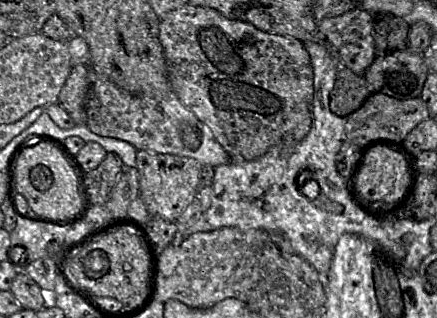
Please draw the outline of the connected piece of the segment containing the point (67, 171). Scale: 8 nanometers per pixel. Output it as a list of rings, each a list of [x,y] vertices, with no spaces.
[[[40,143],[25,150],[17,163],[16,182],[18,191],[37,214],[50,218],[68,218],[80,209],[76,168],[55,145]]]

